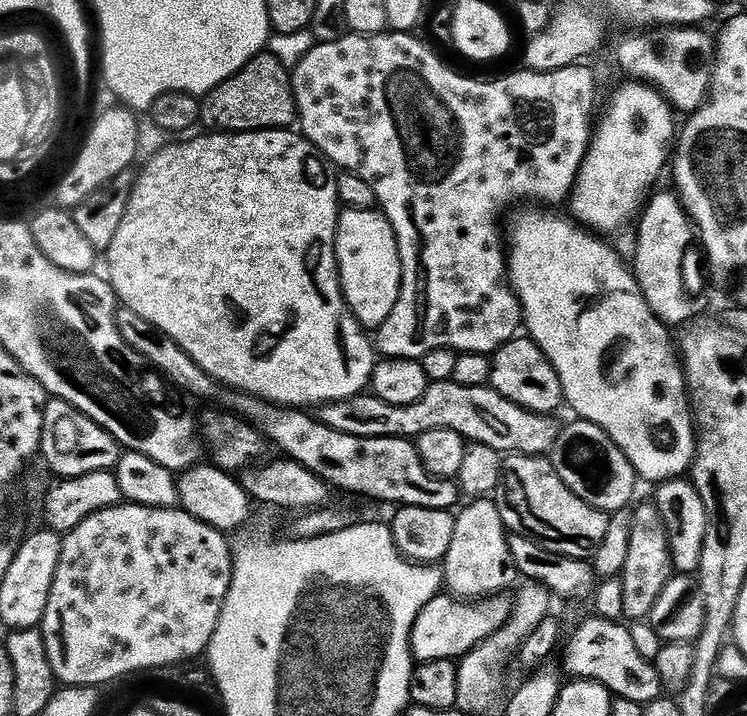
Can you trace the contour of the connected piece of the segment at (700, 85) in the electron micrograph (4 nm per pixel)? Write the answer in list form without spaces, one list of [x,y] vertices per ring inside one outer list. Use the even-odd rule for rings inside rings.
[[[657,26],[640,30],[616,48],[616,60],[633,81],[655,88],[677,113],[697,112],[712,86],[712,69],[716,63],[716,44],[696,26]]]

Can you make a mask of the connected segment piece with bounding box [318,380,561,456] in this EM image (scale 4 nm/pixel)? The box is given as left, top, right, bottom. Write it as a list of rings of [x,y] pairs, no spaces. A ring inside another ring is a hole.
[[[444,380],[441,384],[429,383],[426,394],[414,402],[414,406],[390,406],[382,402],[374,395],[361,394],[350,400],[340,400],[337,404],[325,404],[319,409],[318,419],[321,424],[330,426],[342,434],[354,434],[362,438],[415,438],[426,434],[426,430],[454,430],[462,434],[465,441],[473,444],[485,444],[501,454],[519,454],[521,456],[544,456],[551,453],[556,439],[560,434],[561,425],[555,424],[553,417],[538,412],[527,412],[516,404],[510,402],[502,394],[498,394],[495,388],[485,386],[471,388],[470,386],[458,386],[451,380]]]

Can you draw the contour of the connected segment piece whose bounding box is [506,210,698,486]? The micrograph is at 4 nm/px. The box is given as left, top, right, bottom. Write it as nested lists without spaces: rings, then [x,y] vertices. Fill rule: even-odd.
[[[544,210],[548,212],[524,212],[520,217],[517,218],[516,221],[512,224],[512,248],[510,244],[510,251],[506,256],[506,276],[510,281],[510,287],[513,292],[516,293],[516,298],[520,302],[520,310],[522,313],[522,324],[526,329],[528,328],[527,335],[534,341],[534,343],[539,346],[542,350],[542,354],[546,354],[546,358],[550,363],[554,366],[554,370],[558,374],[558,378],[562,382],[562,390],[564,391],[564,398],[567,404],[567,407],[572,407],[574,411],[576,411],[575,415],[582,420],[589,420],[590,422],[594,422],[594,426],[602,426],[602,430],[606,430],[606,434],[610,434],[610,438],[614,441],[616,445],[622,450],[622,454],[626,454],[626,458],[629,462],[634,466],[634,470],[636,471],[637,477],[641,481],[644,480],[653,480],[653,485],[659,486],[664,483],[665,480],[675,480],[677,478],[683,477],[685,473],[689,471],[692,467],[692,460],[696,457],[696,445],[698,443],[698,429],[694,423],[694,417],[692,415],[692,409],[690,407],[690,393],[688,391],[688,386],[684,378],[684,369],[682,367],[681,357],[678,355],[677,345],[672,344],[672,336],[670,333],[669,325],[663,324],[660,319],[656,317],[654,314],[654,310],[650,310],[650,306],[646,302],[646,298],[642,294],[642,290],[638,286],[638,282],[636,281],[636,273],[633,271],[631,267],[628,268],[624,265],[624,260],[619,256],[618,253],[615,252],[614,249],[611,248],[610,245],[607,244],[607,239],[601,238],[597,233],[587,229],[583,224],[576,223],[575,219],[569,218],[567,215],[564,216],[555,216],[555,211],[552,210]]]

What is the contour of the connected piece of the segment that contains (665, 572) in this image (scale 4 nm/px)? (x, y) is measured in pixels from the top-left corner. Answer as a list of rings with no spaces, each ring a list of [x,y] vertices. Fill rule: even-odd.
[[[648,502],[632,512],[630,551],[626,557],[626,566],[619,577],[622,582],[622,606],[625,617],[632,622],[647,621],[654,610],[654,602],[658,602],[658,594],[666,590],[673,575],[666,526],[662,522],[660,511],[657,510],[655,503]]]

